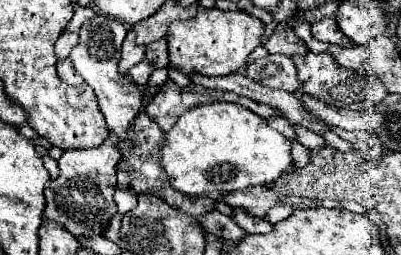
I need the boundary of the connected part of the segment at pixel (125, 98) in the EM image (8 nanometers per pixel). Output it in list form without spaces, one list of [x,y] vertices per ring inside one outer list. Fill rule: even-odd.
[[[95,16],[81,26],[79,42],[73,46],[71,56],[69,56],[73,62],[73,68],[95,90],[97,100],[99,100],[99,108],[107,120],[109,132],[113,132],[121,138],[119,150],[129,142],[129,124],[141,110],[139,86],[117,72],[117,62],[121,56],[121,44],[123,44],[125,36],[127,36],[127,28],[119,20],[115,20],[111,16]]]

